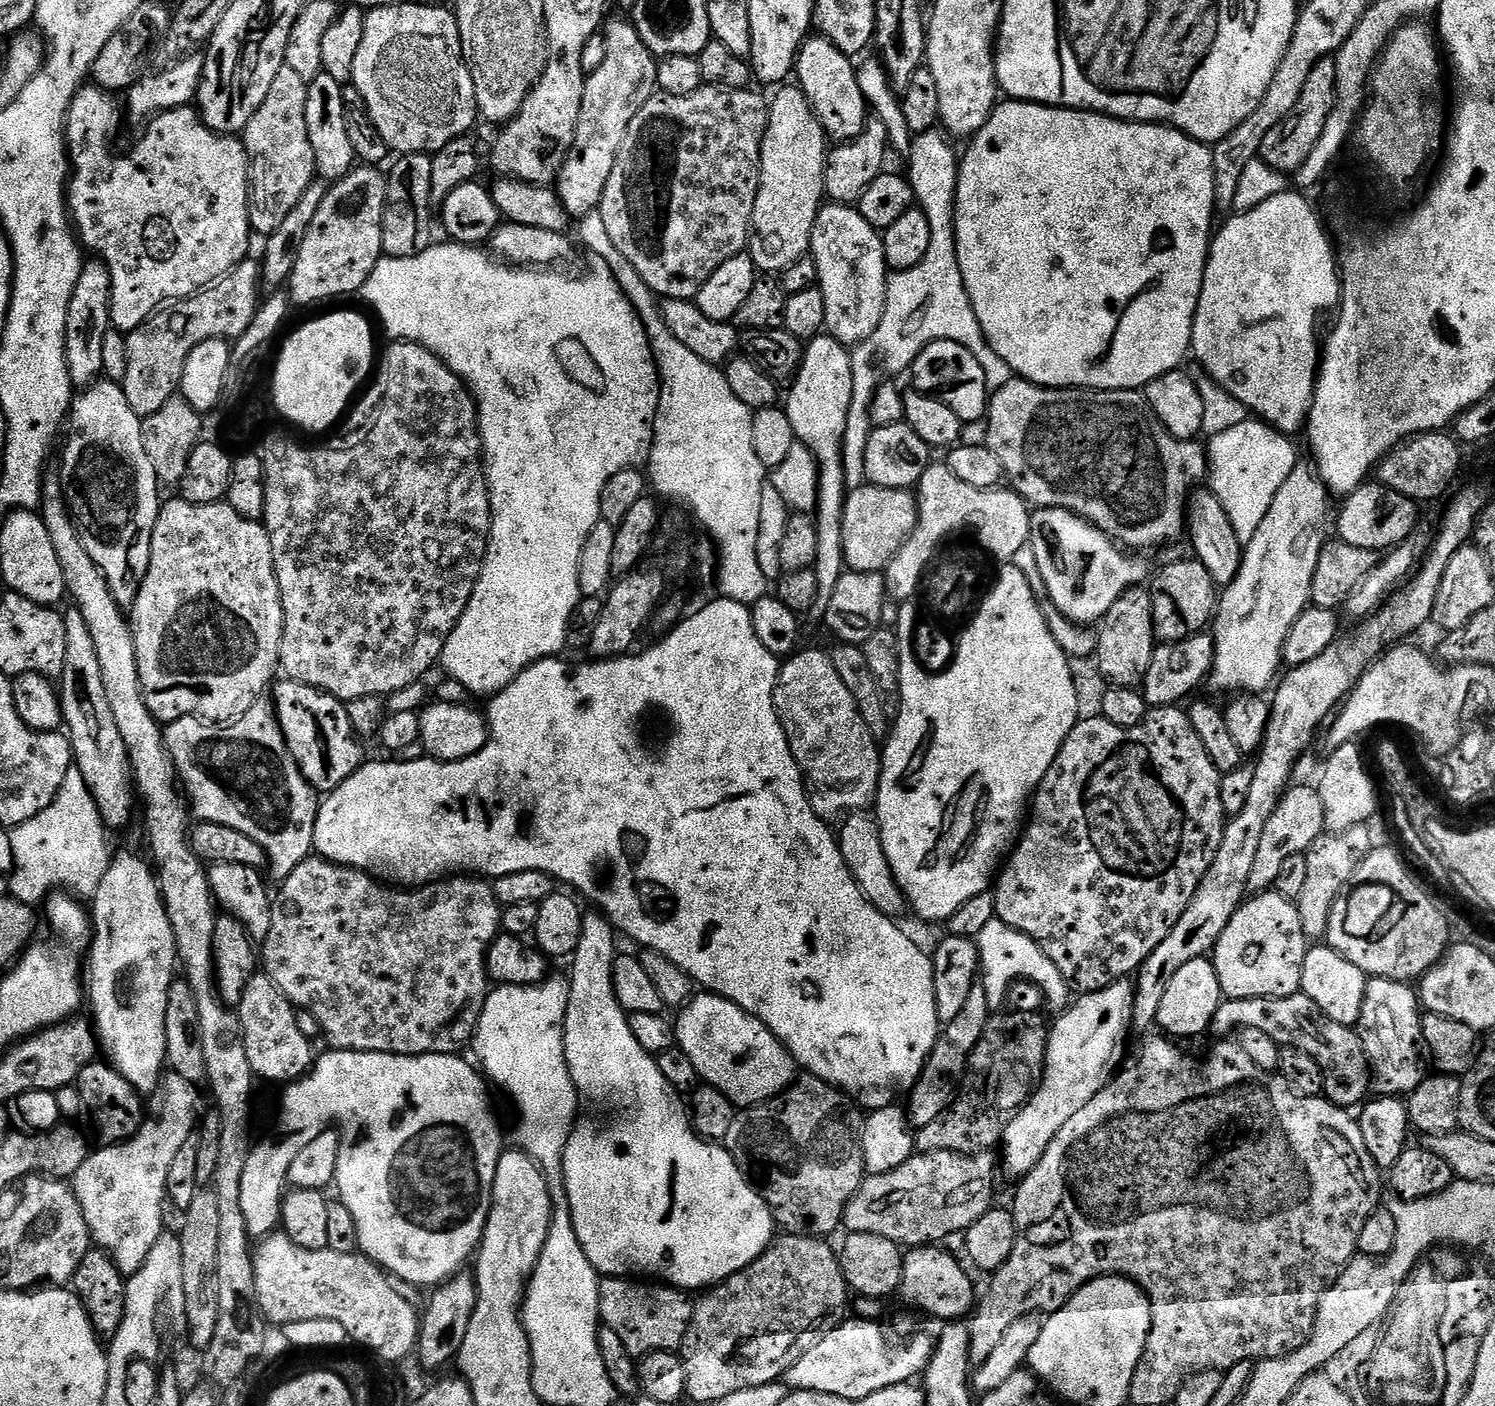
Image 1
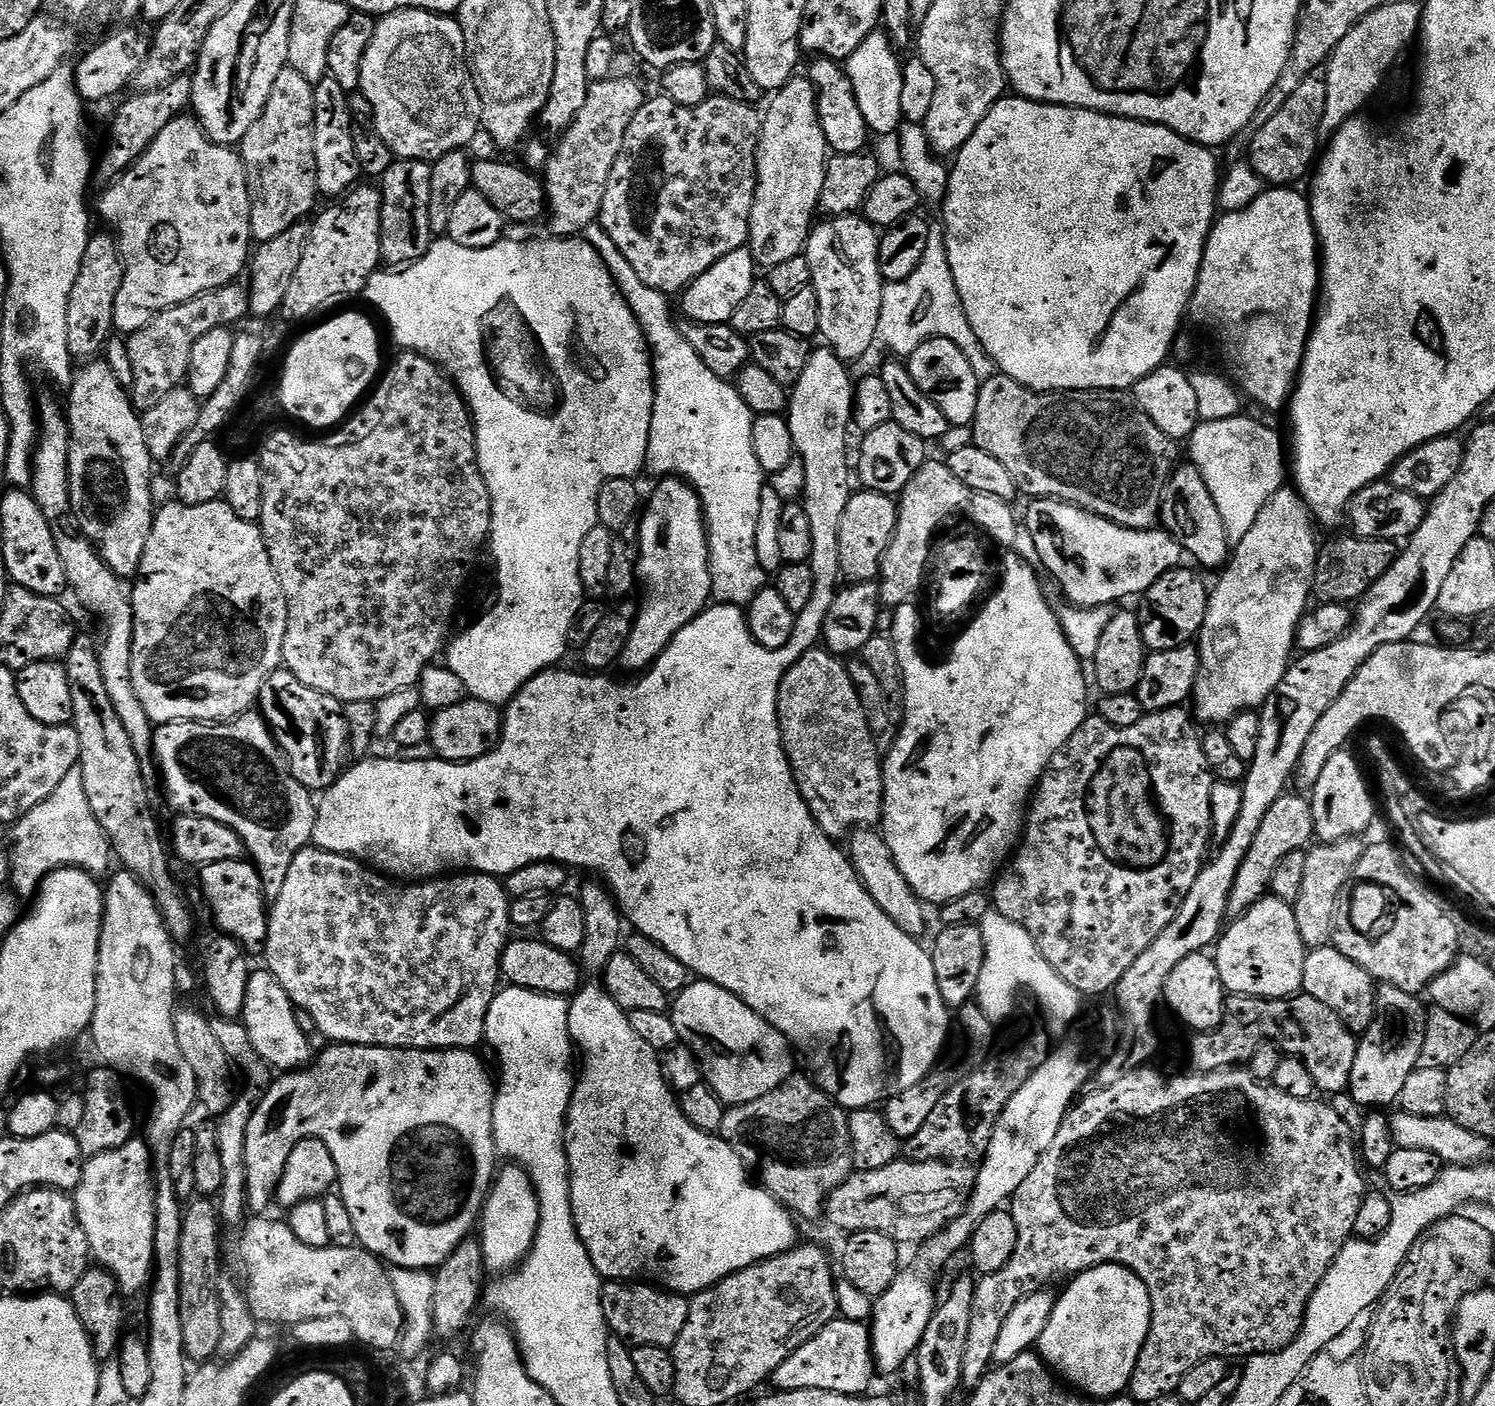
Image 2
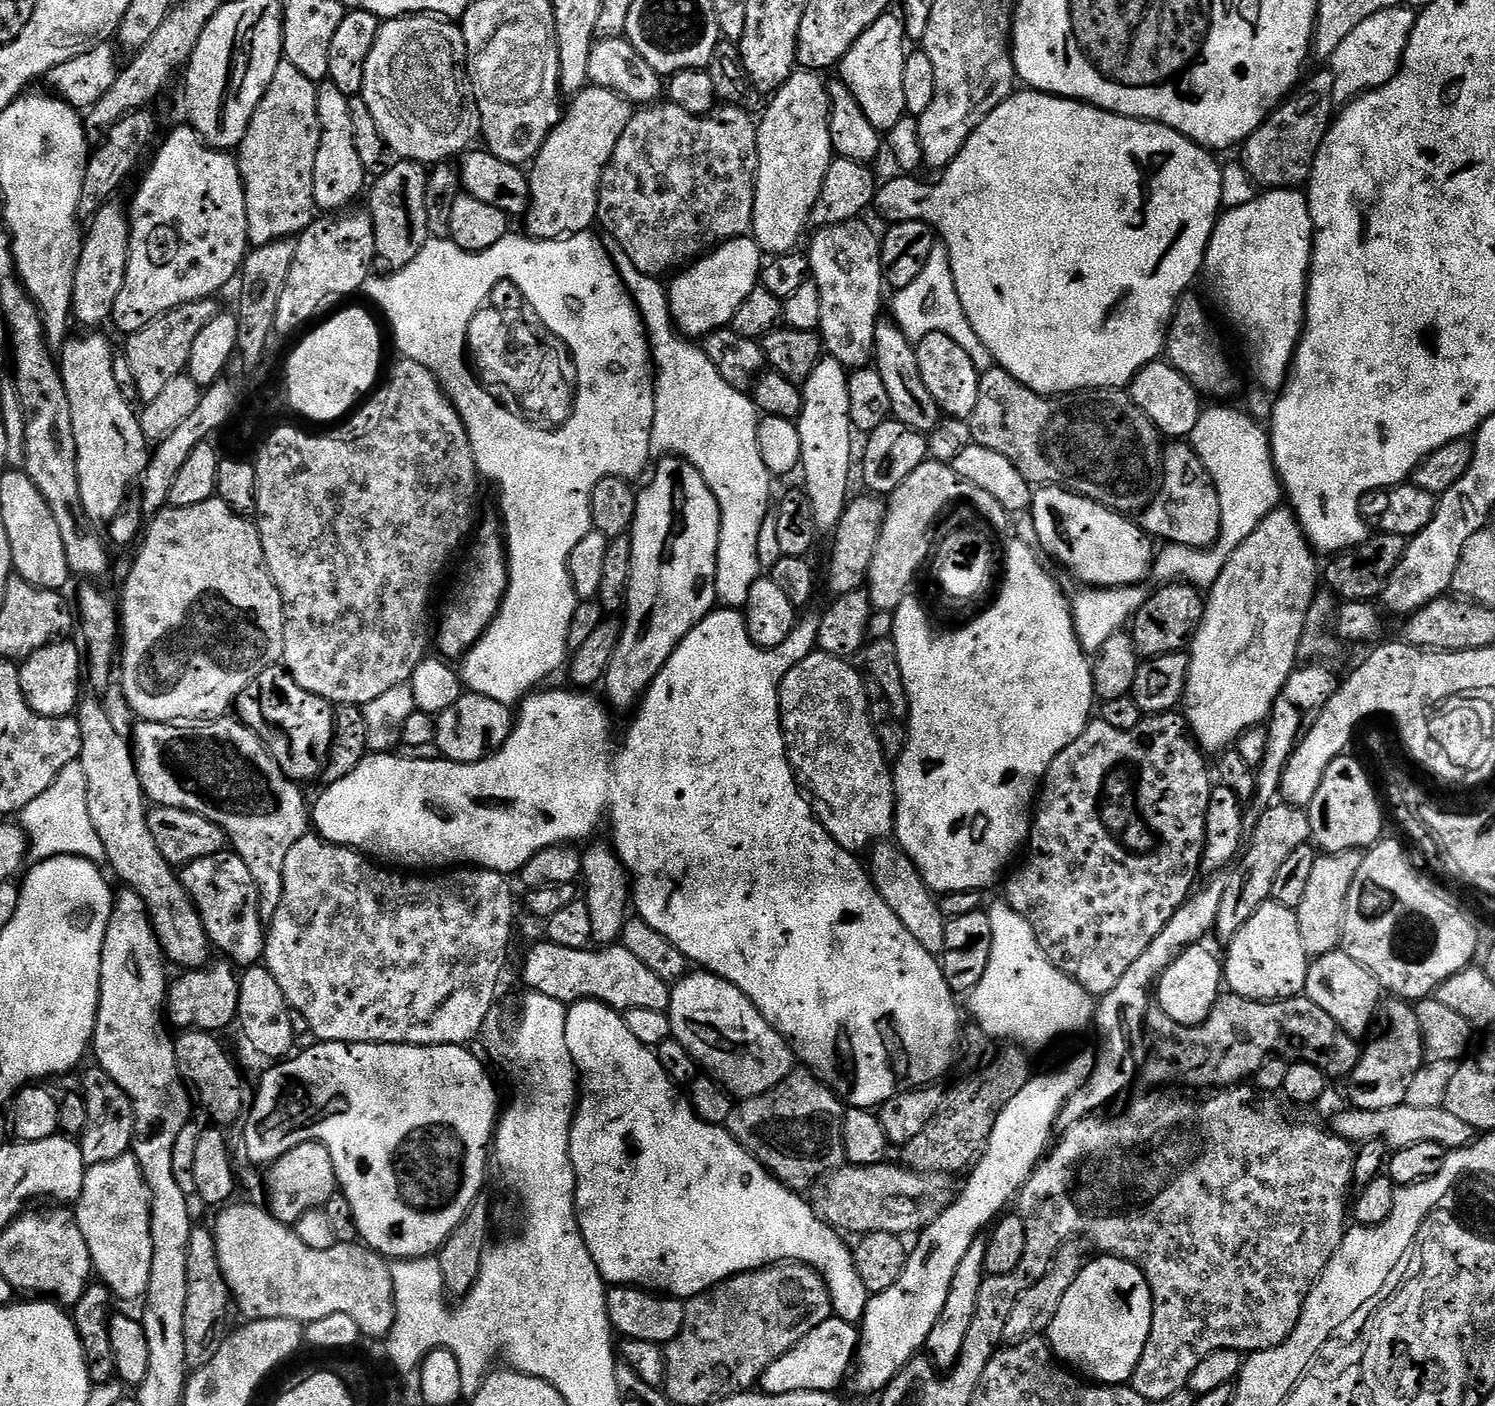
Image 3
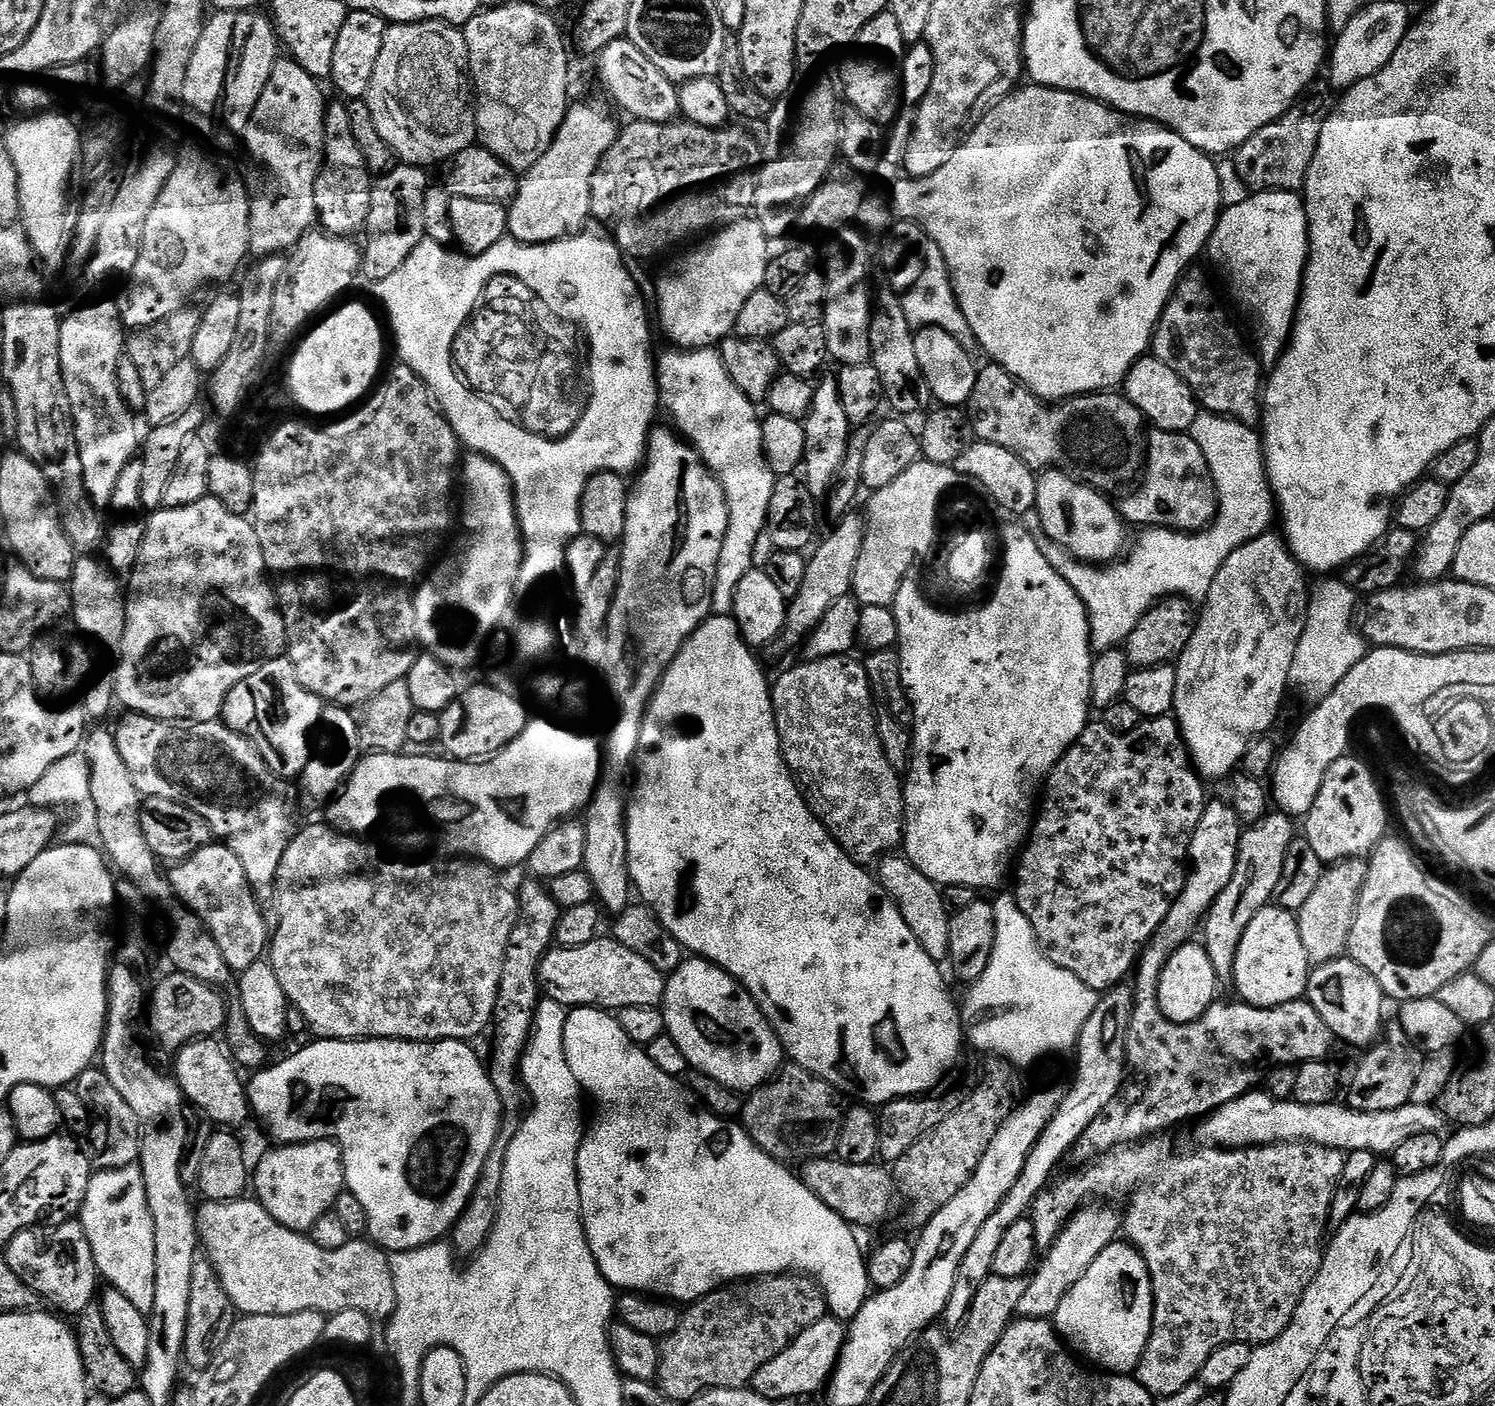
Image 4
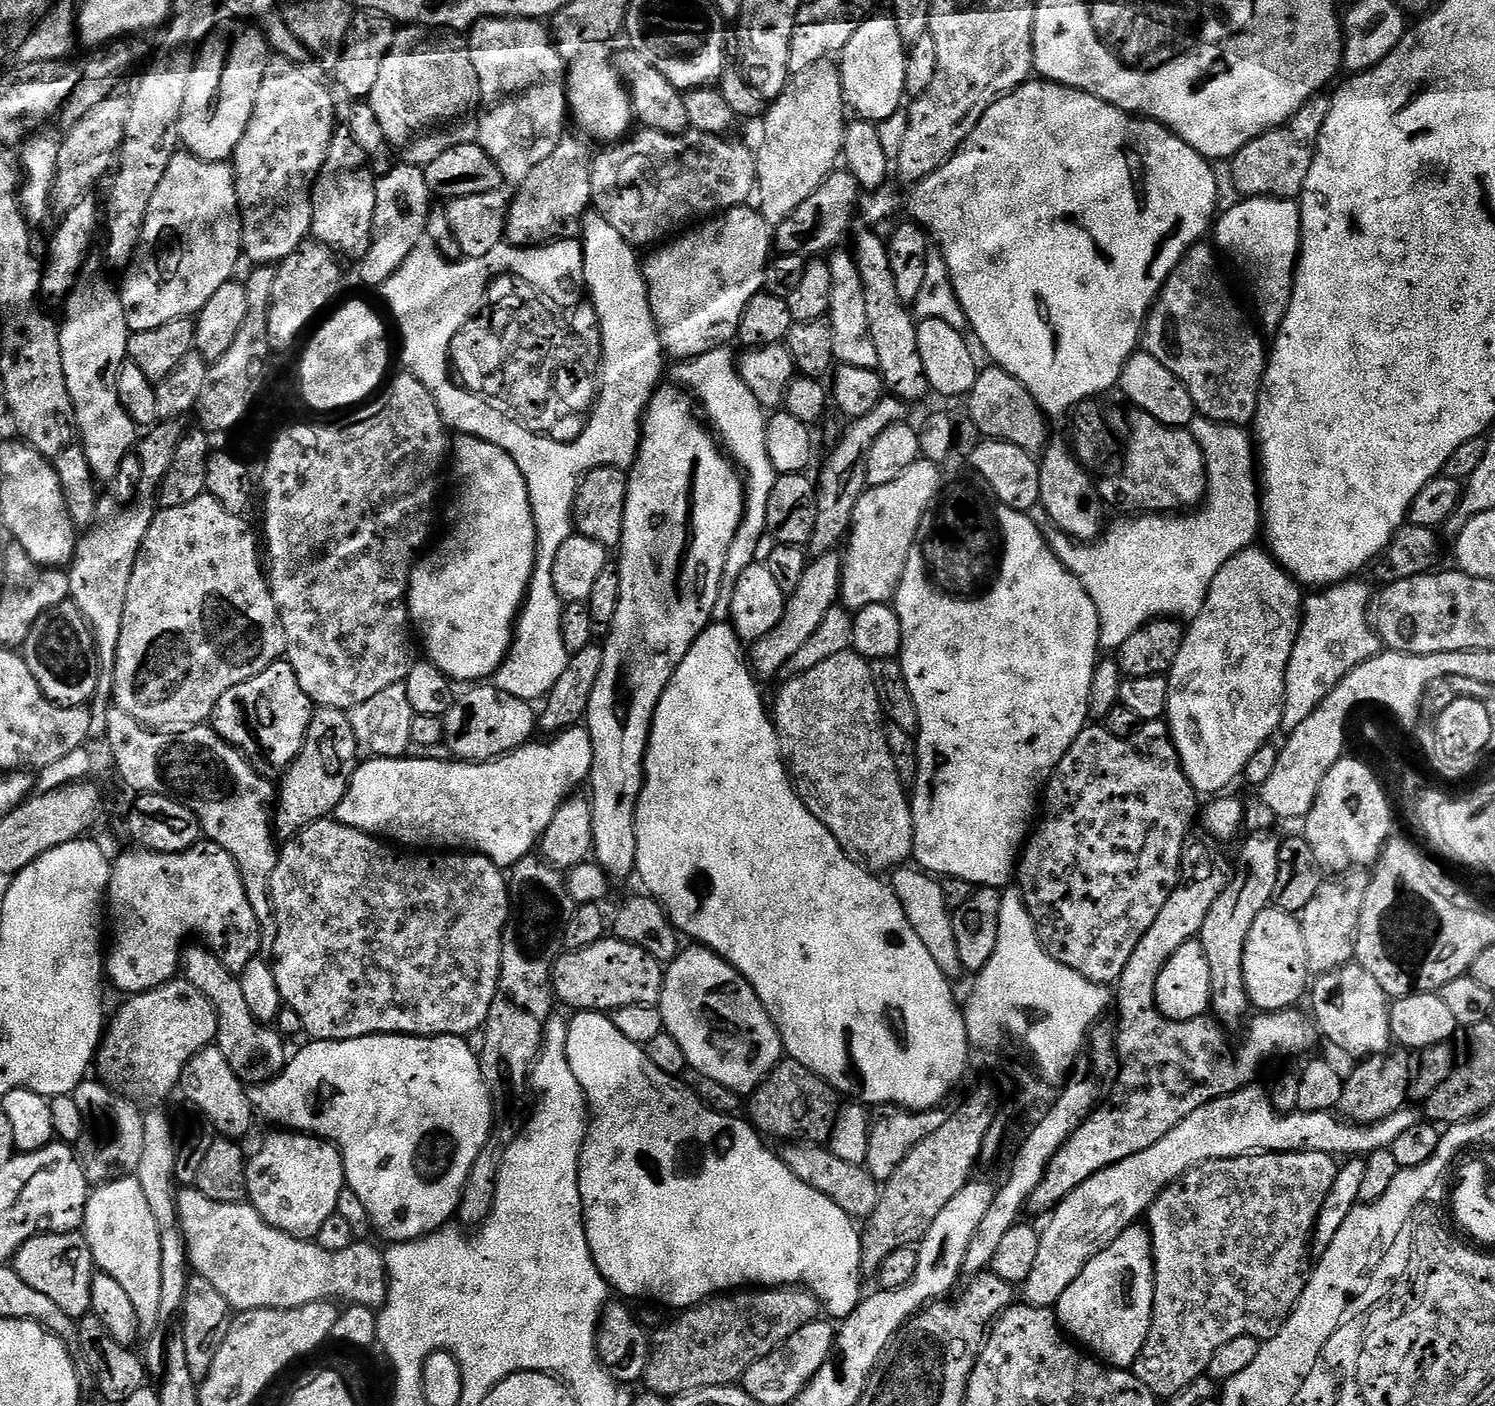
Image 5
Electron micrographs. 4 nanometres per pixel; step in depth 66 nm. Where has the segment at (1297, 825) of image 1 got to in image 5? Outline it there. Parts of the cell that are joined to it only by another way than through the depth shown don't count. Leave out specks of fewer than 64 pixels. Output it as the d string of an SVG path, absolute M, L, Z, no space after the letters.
M1252 834L1247 837L1249 840L1240 848L1240 857L1235 857L1233 878L1226 886L1226 890L1218 894L1218 902L1210 906L1210 914L1206 914L1206 922L1202 922L1202 930L1198 937L1202 951L1206 954L1206 963L1210 965L1210 1012L1229 1030L1235 1030L1236 1027L1239 1029L1250 1012L1242 958L1246 954L1246 938L1250 938L1250 930L1258 919L1258 914L1262 914L1262 910L1269 908L1276 894L1282 844L1274 837L1275 835L1272 834Z

